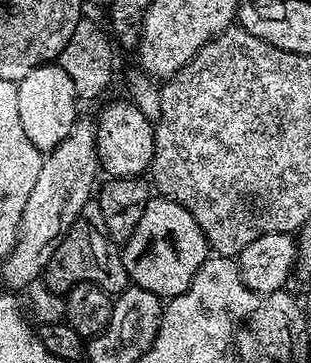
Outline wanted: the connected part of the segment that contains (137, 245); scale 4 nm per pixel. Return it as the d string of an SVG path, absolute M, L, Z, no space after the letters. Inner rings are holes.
M153 196L148 200L137 228L133 228L127 241L122 243L121 253L125 272L134 285L153 292L160 300L170 300L181 296L181 292L185 292L185 288L193 284L193 276L197 276L197 268L201 268L201 264L205 264L209 256L209 247L207 237L201 232L201 224L197 224L197 220L193 220L193 216L189 216L189 212L181 208L181 204L168 198Z

